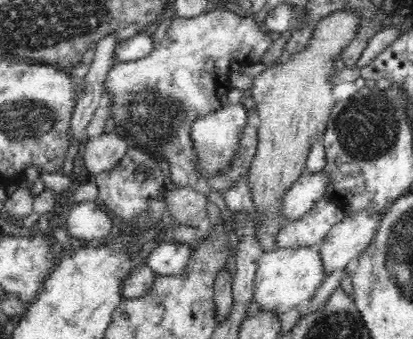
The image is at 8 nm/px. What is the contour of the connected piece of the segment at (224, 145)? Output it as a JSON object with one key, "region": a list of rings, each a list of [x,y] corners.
{"region":[[[230,104],[219,107],[218,110],[209,111],[207,114],[201,115],[195,119],[190,128],[190,137],[193,141],[194,153],[196,154],[196,173],[198,176],[213,178],[213,176],[221,176],[233,168],[233,164],[237,161],[237,156],[241,156],[241,138],[246,134],[246,128],[254,127],[249,125],[249,110],[245,108],[245,104]]]}

